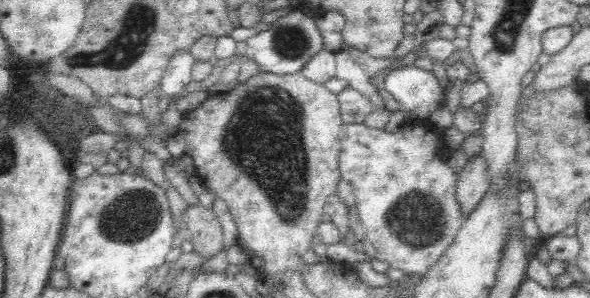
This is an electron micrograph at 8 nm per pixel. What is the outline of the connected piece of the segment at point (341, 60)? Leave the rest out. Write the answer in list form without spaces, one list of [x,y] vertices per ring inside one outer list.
[[[346,50],[335,53],[336,56],[336,77],[347,81],[350,88],[357,90],[372,102],[375,110],[386,111],[384,102],[379,96],[379,89],[370,83],[370,78],[363,70],[361,65],[357,64]]]

